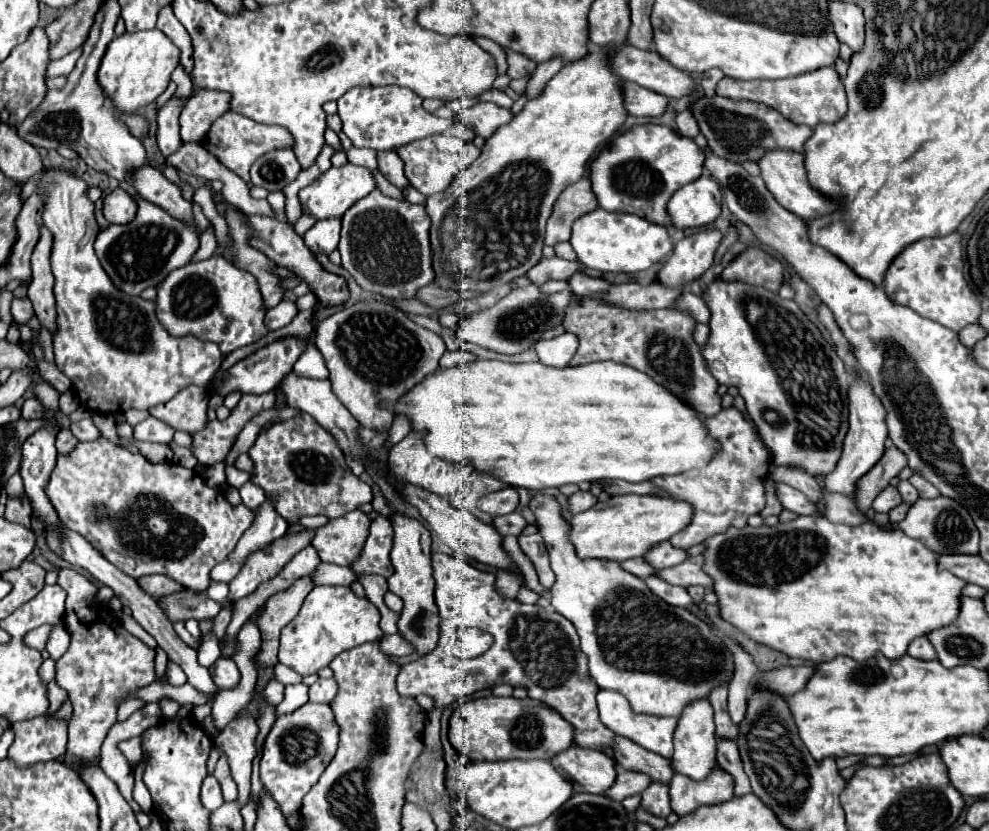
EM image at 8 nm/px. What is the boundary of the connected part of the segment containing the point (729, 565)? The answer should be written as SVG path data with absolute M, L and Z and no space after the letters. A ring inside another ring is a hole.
M799 515L795 521L775 527L729 529L705 541L705 571L713 577L719 595L721 617L745 635L773 647L789 657L815 663L839 655L865 661L875 653L897 659L907 653L915 637L953 623L959 615L965 581L939 569L937 555L921 541L901 531L879 529L877 525L837 525L821 515Z

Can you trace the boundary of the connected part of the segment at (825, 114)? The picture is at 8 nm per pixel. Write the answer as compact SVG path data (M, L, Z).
M817 69L815 73L803 73L785 81L741 81L723 77L717 83L717 95L727 99L749 99L773 107L783 117L797 125L815 127L817 123L835 123L847 113L847 93L835 69Z

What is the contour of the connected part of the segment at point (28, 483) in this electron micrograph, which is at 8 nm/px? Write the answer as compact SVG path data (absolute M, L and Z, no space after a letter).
M43 427L23 443L23 461L19 473L25 483L25 493L29 493L29 501L33 501L33 513L37 513L41 521L61 521L45 493L53 465L57 465L55 435L55 429Z

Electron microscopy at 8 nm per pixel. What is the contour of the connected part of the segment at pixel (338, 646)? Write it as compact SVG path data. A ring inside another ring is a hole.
M313 587L313 591L305 597L299 615L281 631L279 663L291 667L299 675L317 673L319 669L327 667L339 653L383 637L379 621L379 609L373 603L359 599L351 589Z

